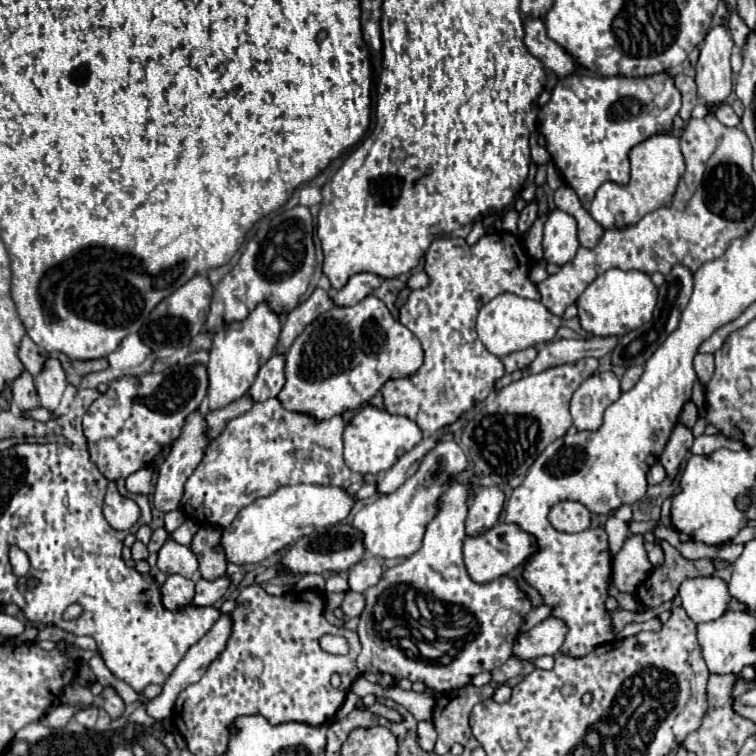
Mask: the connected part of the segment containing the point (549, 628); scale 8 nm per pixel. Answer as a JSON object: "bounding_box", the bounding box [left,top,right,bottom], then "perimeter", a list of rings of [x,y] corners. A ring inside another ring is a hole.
{"bounding_box":[512,618,566,660],"perimeter":[[[546,618],[526,634],[516,638],[512,654],[518,660],[536,660],[540,656],[554,656],[566,636],[566,624],[558,618]]]}

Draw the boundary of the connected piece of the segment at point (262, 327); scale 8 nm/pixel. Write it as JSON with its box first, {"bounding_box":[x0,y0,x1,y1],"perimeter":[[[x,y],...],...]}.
{"bounding_box":[208,304,280,410],"perimeter":[[[258,304],[244,322],[228,324],[224,330],[220,330],[214,336],[214,342],[210,348],[210,360],[208,360],[208,376],[210,376],[208,408],[210,410],[224,408],[248,392],[248,388],[256,380],[260,366],[274,354],[278,336],[280,336],[280,320],[266,304]]]}

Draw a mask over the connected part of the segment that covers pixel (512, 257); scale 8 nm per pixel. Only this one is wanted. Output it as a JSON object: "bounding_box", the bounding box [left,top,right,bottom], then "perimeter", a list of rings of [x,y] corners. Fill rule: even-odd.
{"bounding_box":[382,232,540,434],"perimeter":[[[494,232],[486,234],[478,240],[478,244],[468,246],[462,238],[436,238],[424,256],[424,272],[430,276],[430,286],[422,290],[412,290],[408,296],[408,302],[400,310],[400,322],[416,334],[424,348],[424,364],[422,368],[404,380],[390,380],[382,388],[384,396],[384,406],[390,414],[406,416],[418,424],[418,428],[426,434],[434,434],[448,424],[454,424],[464,412],[470,412],[476,404],[482,404],[488,400],[488,396],[494,390],[496,380],[504,376],[504,366],[500,358],[490,354],[484,344],[476,336],[476,316],[478,310],[490,302],[494,296],[510,292],[522,298],[532,298],[540,300],[540,294],[536,286],[530,282],[528,272],[530,272],[532,260],[526,254],[522,240],[514,234],[508,232]]]}

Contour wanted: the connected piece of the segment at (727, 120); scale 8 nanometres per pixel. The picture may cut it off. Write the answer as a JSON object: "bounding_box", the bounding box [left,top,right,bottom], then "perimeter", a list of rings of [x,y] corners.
{"bounding_box":[714,104,740,126],"perimeter":[[[722,104],[714,110],[714,116],[724,124],[724,126],[740,126],[740,118],[734,114],[730,104]]]}

